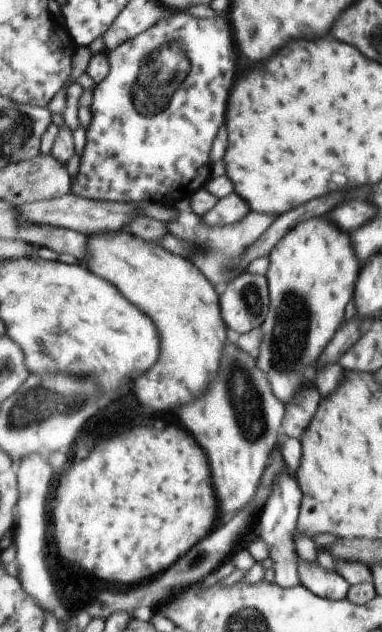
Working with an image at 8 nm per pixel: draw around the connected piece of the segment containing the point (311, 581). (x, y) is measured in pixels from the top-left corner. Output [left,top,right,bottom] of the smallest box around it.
[300,559,350,601]

